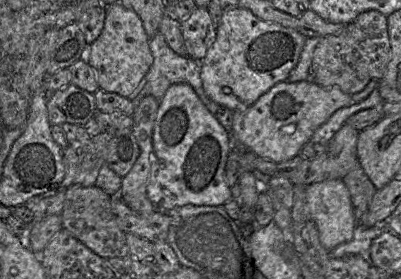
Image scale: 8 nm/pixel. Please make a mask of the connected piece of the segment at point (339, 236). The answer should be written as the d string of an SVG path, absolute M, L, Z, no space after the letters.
M342 179L323 180L306 186L306 205L326 250L352 239L357 220L350 192Z

